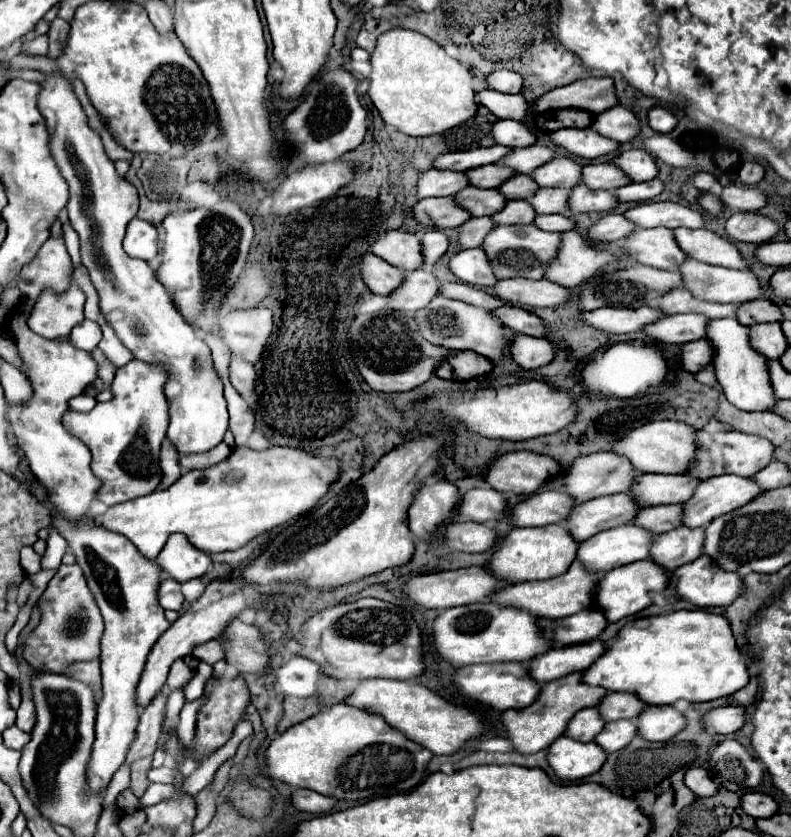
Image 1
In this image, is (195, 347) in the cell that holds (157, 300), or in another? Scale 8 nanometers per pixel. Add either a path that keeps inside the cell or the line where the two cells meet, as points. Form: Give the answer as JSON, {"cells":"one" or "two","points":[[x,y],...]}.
{"cells":"one","points":[[166,329]]}

